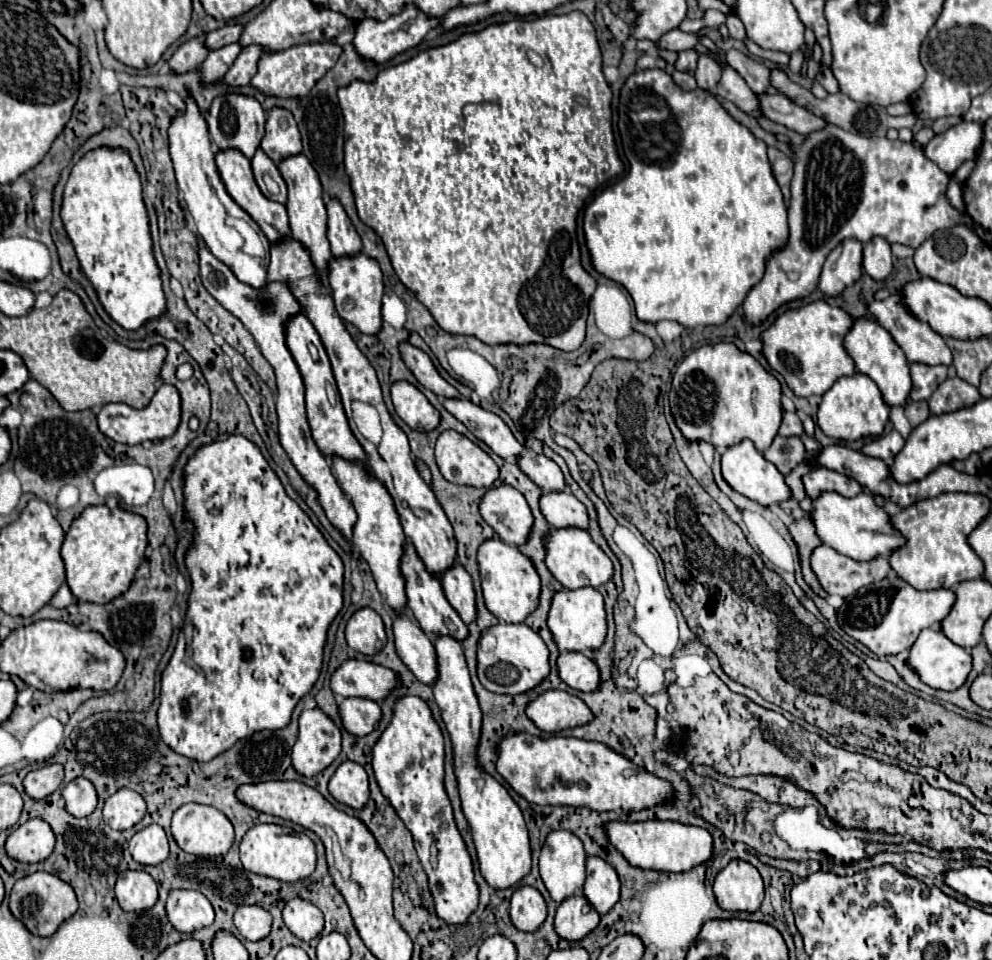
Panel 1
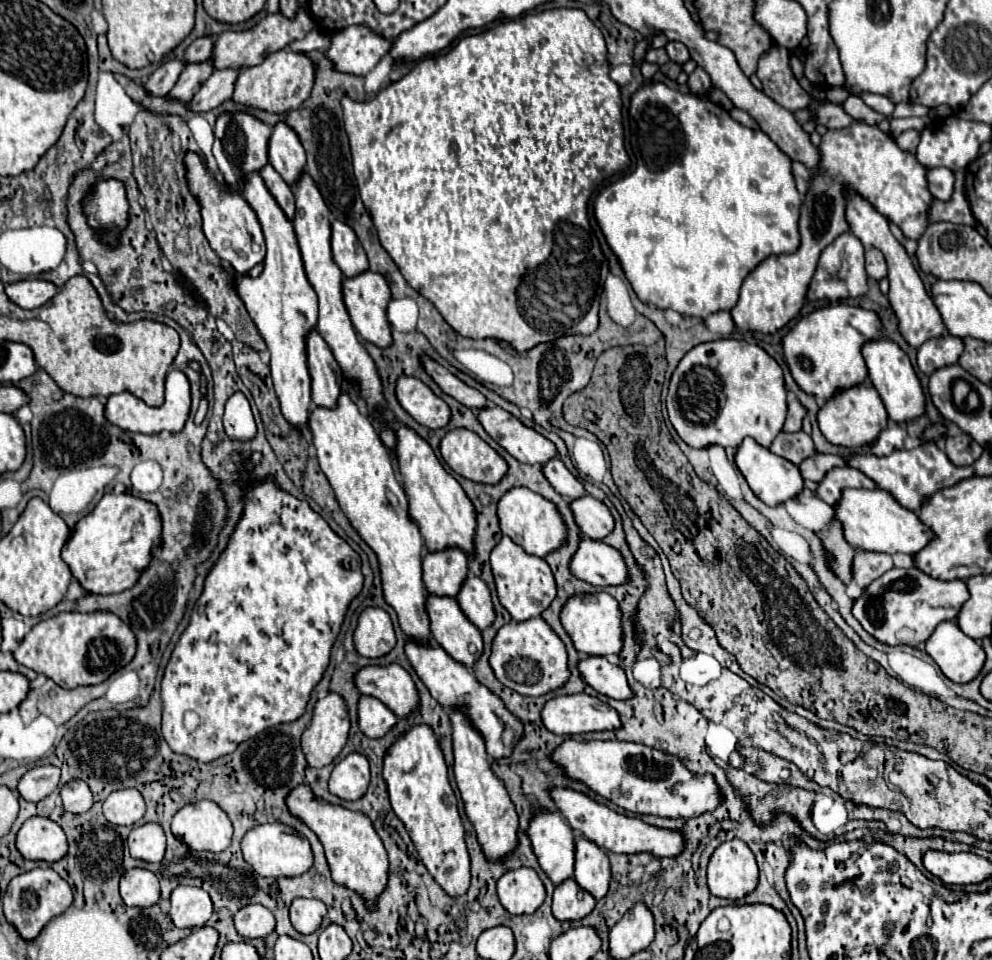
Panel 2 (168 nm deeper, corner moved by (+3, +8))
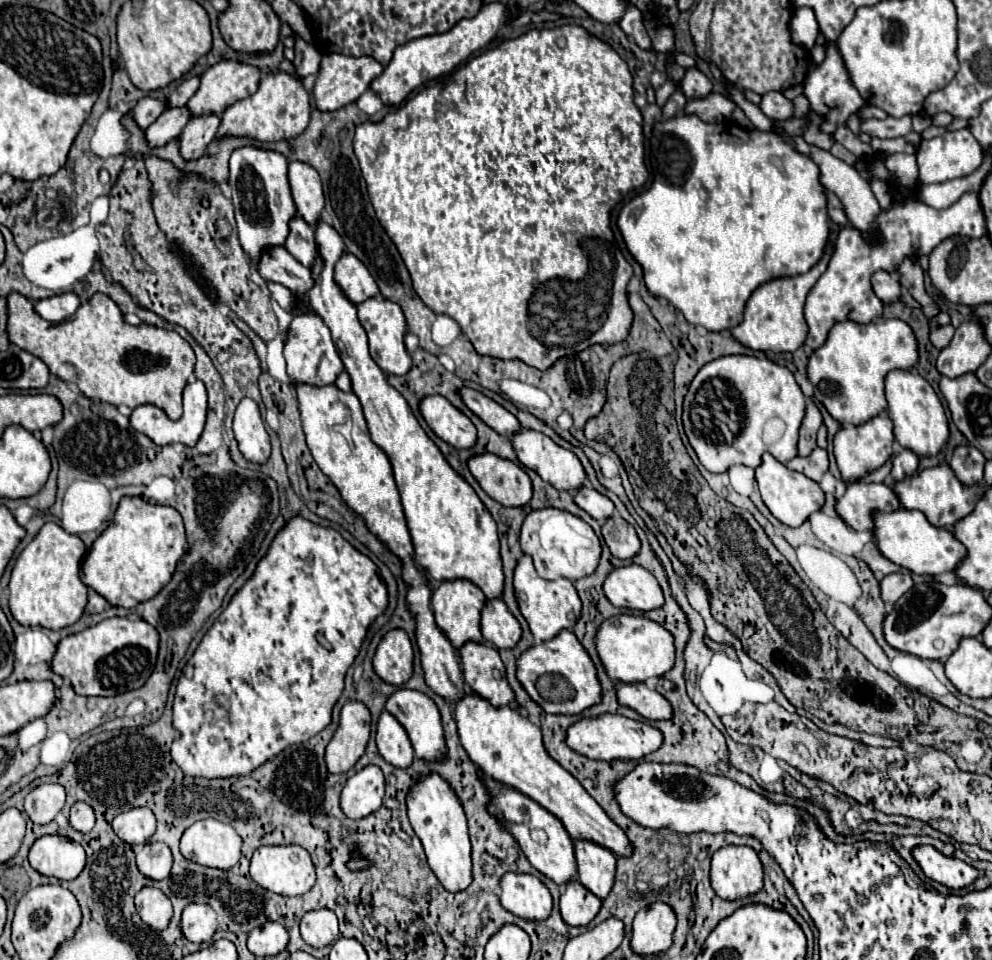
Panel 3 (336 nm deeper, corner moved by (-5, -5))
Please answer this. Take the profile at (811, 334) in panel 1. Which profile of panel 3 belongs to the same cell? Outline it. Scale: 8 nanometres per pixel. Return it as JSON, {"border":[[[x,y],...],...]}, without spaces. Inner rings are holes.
{"border":[[[880,318],[868,324],[854,324],[846,320],[834,324],[826,342],[810,354],[808,380],[814,386],[814,398],[824,404],[834,420],[858,426],[886,410],[886,372],[894,368],[912,368],[916,360],[916,338],[906,322]]]}

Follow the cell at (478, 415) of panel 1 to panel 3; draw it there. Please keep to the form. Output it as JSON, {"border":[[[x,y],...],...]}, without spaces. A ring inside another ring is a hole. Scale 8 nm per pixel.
{"border":[[[522,430],[522,432],[518,432],[518,436],[512,436],[510,442],[512,442],[516,458],[522,462],[522,466],[540,474],[540,478],[548,480],[554,488],[574,494],[584,484],[586,474],[582,470],[582,464],[580,464],[578,456],[570,450],[564,450],[564,448],[556,446],[548,436],[544,436],[540,432],[534,432],[534,430]]]}

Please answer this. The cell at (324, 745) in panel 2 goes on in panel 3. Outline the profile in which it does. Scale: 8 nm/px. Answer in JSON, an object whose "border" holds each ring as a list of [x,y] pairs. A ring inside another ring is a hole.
{"border":[[[350,700],[342,706],[340,724],[326,746],[326,768],[330,774],[348,772],[364,754],[370,738],[370,712],[362,702]]]}

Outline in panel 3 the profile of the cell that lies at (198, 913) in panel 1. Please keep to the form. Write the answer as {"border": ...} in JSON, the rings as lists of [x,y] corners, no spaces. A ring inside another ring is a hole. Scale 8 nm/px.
{"border":[[[188,904],[182,912],[182,932],[194,944],[212,942],[218,930],[216,912],[208,904]]]}

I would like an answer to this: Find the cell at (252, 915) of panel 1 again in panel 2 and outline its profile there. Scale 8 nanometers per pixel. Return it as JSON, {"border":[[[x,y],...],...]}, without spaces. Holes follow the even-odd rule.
{"border":[[[246,905],[234,915],[236,931],[246,937],[246,939],[256,939],[256,937],[266,937],[274,931],[276,921],[274,915],[262,907],[262,905]]]}

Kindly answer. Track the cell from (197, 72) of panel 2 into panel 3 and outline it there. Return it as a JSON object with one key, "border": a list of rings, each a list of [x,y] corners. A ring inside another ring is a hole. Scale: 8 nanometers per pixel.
{"border":[[[186,106],[182,108],[168,108],[154,124],[146,128],[146,140],[150,146],[162,146],[170,142],[172,138],[178,138],[182,128],[190,120],[190,110]]]}

